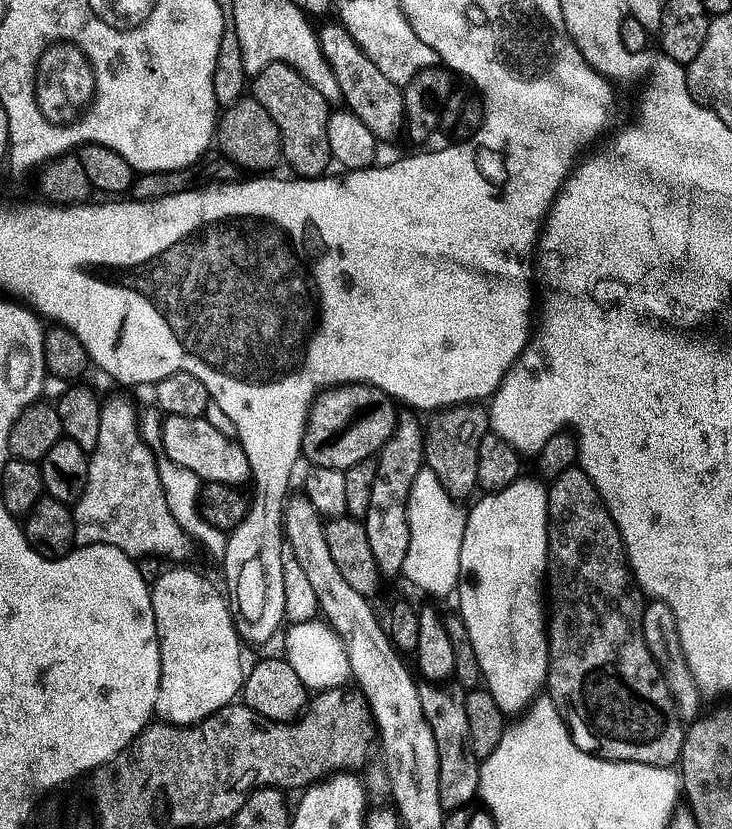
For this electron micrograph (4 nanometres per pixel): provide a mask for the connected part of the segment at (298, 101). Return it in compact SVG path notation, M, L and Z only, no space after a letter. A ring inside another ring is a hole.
M284 63L268 66L258 77L253 79L253 99L266 107L278 126L282 138L283 154L286 164L301 179L321 179L332 166L332 147L329 144L329 118L332 113L331 103L313 84L306 82L296 70Z

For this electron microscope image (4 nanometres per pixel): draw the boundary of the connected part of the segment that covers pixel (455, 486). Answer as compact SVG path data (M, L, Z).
M477 402L443 409L431 420L431 424L428 424L431 434L425 443L427 467L438 475L447 491L457 499L477 491L478 450L491 433L491 411L483 403Z

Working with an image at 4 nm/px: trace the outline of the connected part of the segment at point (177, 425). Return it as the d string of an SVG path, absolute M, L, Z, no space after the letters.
M167 417L164 424L164 452L171 463L194 473L201 482L244 486L252 476L252 467L244 449L229 433L214 430L205 418Z

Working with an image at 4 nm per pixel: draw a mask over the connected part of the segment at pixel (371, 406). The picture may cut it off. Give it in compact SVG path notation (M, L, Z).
M346 384L321 392L308 416L303 459L309 460L307 463L314 468L346 473L359 463L379 457L386 442L394 438L396 423L400 421L401 415L396 408L397 401L368 384Z

